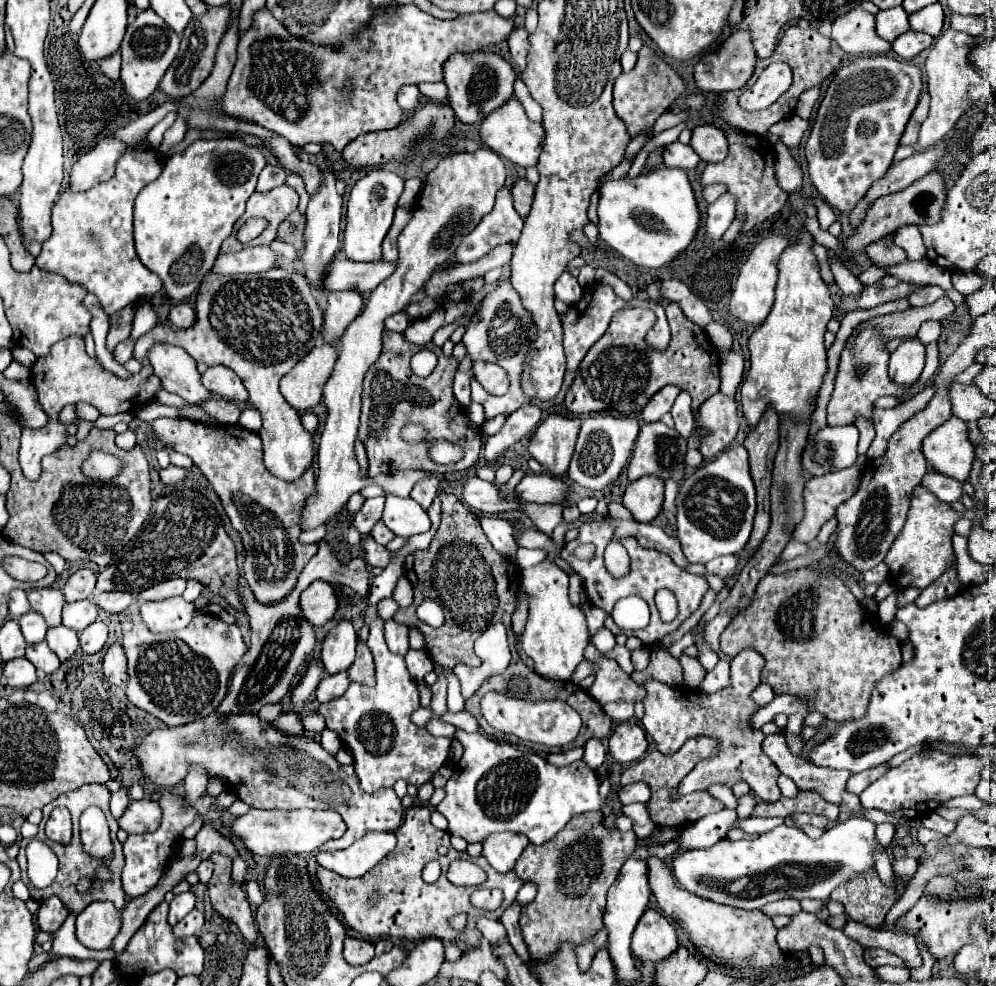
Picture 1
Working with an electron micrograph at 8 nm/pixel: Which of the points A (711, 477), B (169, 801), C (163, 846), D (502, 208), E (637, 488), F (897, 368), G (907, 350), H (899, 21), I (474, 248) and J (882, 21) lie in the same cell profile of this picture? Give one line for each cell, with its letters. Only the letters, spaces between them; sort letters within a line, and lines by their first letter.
A
B C
D I
E
F G
H J

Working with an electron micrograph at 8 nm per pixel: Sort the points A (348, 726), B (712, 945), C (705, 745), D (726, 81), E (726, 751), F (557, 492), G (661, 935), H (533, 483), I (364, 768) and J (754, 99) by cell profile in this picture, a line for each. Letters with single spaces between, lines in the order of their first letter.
A I
B
C
D
E
F H
G
J

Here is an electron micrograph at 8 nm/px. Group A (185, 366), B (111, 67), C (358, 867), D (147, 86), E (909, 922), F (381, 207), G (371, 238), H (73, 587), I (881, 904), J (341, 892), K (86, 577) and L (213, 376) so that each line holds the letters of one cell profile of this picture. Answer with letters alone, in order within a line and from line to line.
A
B
C
D
E
F G
H K
I
J
L

